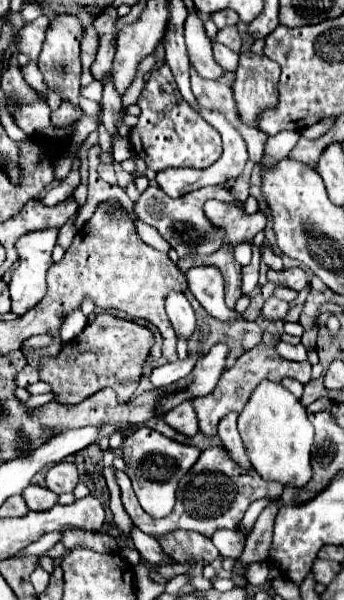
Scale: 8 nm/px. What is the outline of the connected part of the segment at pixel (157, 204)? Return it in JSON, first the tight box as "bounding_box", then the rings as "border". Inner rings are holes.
{"bounding_box":[134,186,242,256],"border":[[[148,186],[138,202],[134,202],[134,214],[154,226],[162,238],[170,240],[172,242],[172,248],[178,250],[178,256],[186,256],[188,252],[196,254],[196,252],[202,252],[202,254],[208,254],[208,252],[214,252],[216,248],[220,248],[222,244],[222,238],[224,238],[224,232],[220,232],[218,228],[212,228],[212,224],[208,224],[206,216],[204,216],[204,202],[210,200],[210,198],[216,198],[216,200],[224,200],[224,202],[236,202],[238,206],[242,206],[242,202],[238,202],[228,190],[224,190],[222,186],[206,186],[206,188],[200,188],[196,192],[188,192],[188,196],[182,196],[182,198],[170,198],[166,192],[162,192],[160,188],[156,186]]]}

